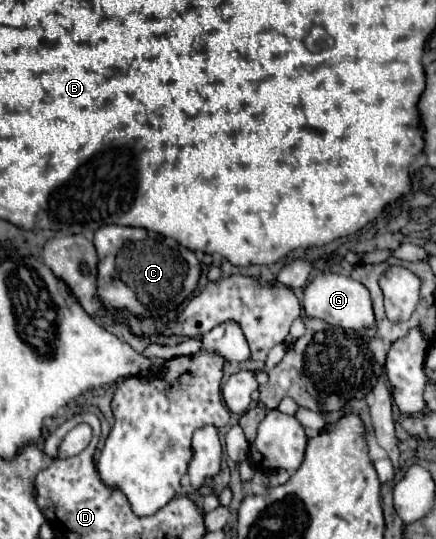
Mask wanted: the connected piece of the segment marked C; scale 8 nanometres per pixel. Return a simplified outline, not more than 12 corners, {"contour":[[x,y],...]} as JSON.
{"contour":[[103,225],[105,309],[163,319],[197,289],[191,249],[139,227]]}

